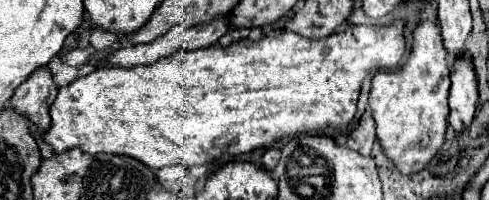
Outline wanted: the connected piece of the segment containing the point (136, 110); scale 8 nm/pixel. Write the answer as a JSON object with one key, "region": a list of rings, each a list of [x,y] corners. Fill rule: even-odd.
{"region":[[[394,20],[388,26],[348,26],[342,32],[336,32],[332,36],[320,38],[320,40],[312,40],[312,38],[304,38],[296,32],[284,32],[278,36],[264,36],[258,42],[250,42],[250,40],[242,40],[236,42],[228,48],[222,46],[210,46],[210,48],[202,48],[202,50],[194,50],[194,52],[176,52],[168,58],[158,60],[156,64],[150,66],[134,66],[134,68],[102,68],[102,70],[92,70],[88,76],[78,78],[76,82],[60,88],[58,98],[54,100],[54,104],[50,106],[50,116],[52,116],[52,126],[44,136],[44,142],[48,142],[56,152],[64,152],[70,150],[74,146],[82,148],[82,152],[88,154],[124,154],[130,158],[136,158],[140,162],[144,162],[150,168],[164,168],[164,166],[172,166],[172,164],[182,164],[186,168],[192,166],[204,166],[204,164],[212,164],[218,162],[224,156],[238,156],[238,154],[248,154],[256,148],[266,148],[272,146],[274,142],[282,140],[282,138],[292,138],[292,136],[300,136],[300,134],[320,134],[320,132],[340,132],[346,126],[352,124],[352,118],[356,114],[356,104],[358,104],[358,94],[362,88],[364,78],[372,72],[372,70],[396,70],[398,62],[402,58],[402,54],[406,52],[406,38],[404,38],[404,22],[402,20]]]}

